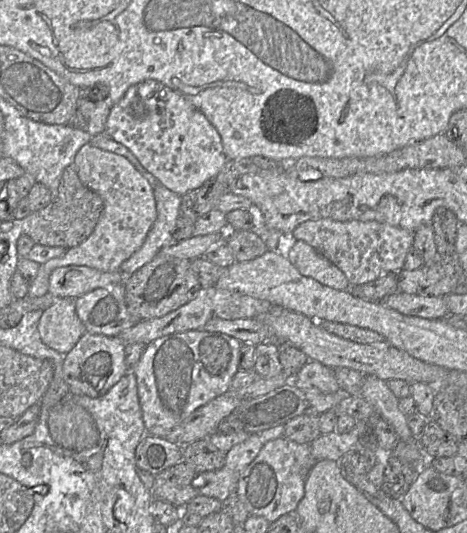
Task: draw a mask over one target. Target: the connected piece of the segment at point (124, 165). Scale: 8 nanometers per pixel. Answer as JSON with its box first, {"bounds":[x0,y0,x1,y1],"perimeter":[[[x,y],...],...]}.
{"bounds":[29,144,156,297],"perimeter":[[[85,144],[77,151],[73,166],[83,185],[103,200],[103,211],[85,241],[68,249],[63,256],[40,265],[36,278],[29,283],[29,297],[48,294],[49,276],[59,267],[73,265],[87,266],[102,272],[119,271],[121,264],[141,247],[156,219],[153,188],[125,157]]]}

